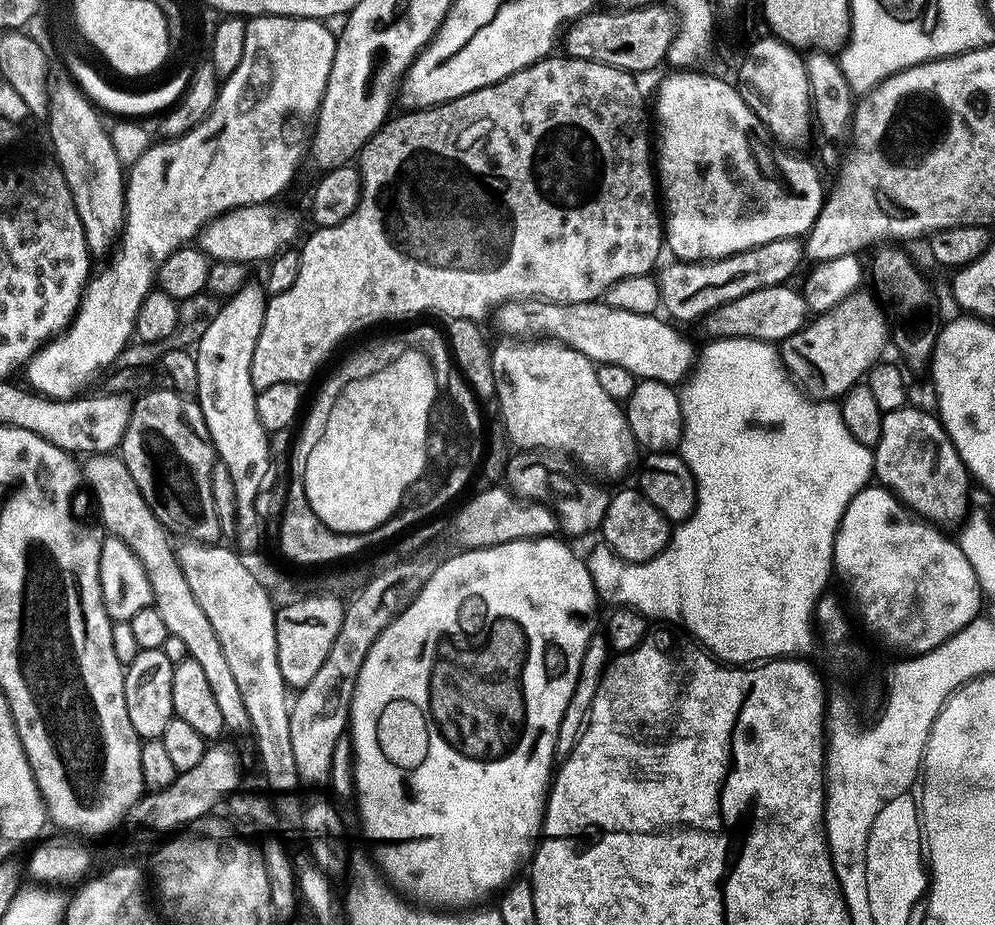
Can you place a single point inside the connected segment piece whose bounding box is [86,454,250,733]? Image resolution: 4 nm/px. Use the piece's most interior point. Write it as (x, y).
(123, 510)

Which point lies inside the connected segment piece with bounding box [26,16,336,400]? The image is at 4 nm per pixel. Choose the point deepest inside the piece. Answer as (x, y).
(233, 158)

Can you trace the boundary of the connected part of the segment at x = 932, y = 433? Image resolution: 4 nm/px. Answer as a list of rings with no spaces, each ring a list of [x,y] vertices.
[[[912,406],[884,413],[882,434],[874,446],[874,476],[883,487],[895,492],[917,516],[937,526],[963,521],[969,511],[970,473],[944,431],[944,425],[933,413],[931,416]]]

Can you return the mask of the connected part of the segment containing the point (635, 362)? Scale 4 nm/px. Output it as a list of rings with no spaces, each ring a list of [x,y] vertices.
[[[509,300],[498,309],[500,324],[508,332],[530,334],[533,337],[553,338],[568,348],[578,350],[586,359],[596,364],[613,364],[626,366],[640,380],[657,380],[663,384],[679,385],[685,379],[684,375],[691,373],[692,344],[680,332],[671,328],[673,325],[667,319],[659,320],[659,315],[630,314],[630,310],[614,310],[609,304],[593,302],[590,304],[555,304],[549,300]]]

